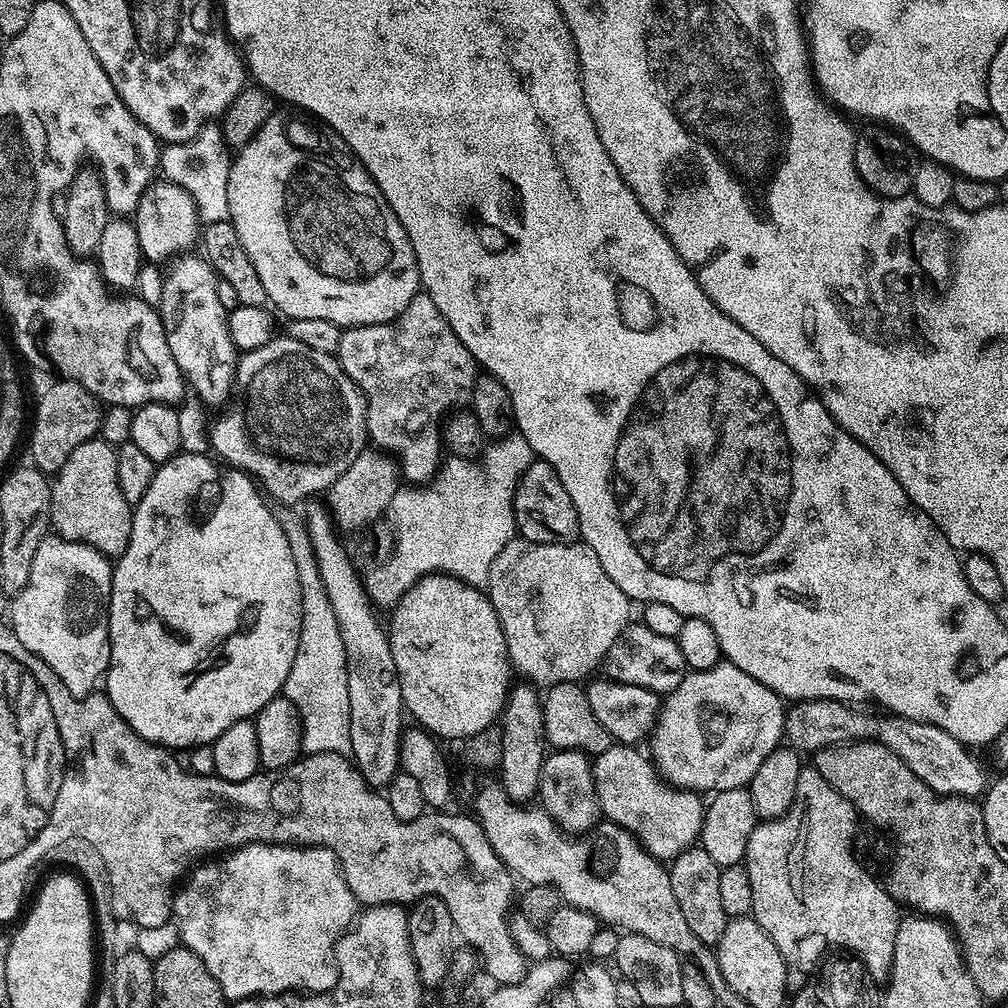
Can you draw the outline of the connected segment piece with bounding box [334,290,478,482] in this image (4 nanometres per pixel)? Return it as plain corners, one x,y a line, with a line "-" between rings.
421,290
396,320
343,329
340,345
334,355
340,361
342,370
346,370
368,401
368,440
398,455
405,481
430,480
442,463
442,417
456,406
451,404
458,403
463,396
465,399
471,393
478,375
476,360
470,350
466,350
458,334
450,330
450,322
446,322
446,318
442,318
442,310
434,306
434,298

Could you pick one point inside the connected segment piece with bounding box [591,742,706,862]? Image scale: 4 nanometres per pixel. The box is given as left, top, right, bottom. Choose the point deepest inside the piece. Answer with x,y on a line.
666,820

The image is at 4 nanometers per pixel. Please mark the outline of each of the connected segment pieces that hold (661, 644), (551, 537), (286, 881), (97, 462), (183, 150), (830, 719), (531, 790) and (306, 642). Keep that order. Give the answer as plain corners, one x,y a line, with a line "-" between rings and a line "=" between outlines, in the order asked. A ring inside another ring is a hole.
642,622
629,623
622,634
614,638
614,646
610,646
602,668
603,671
608,671
605,672
607,679
630,686
642,686
657,694
667,694
675,690
686,674
686,665
678,642
675,639
662,638
662,634
654,634
654,630
650,630
=
533,459
530,467
520,475
520,481
514,494
514,514
516,531
523,539
539,544
559,544
572,542
580,535
580,523
574,502
562,486
562,478
550,466
550,462
=
245,844
221,860
224,861
220,865
212,864
216,862
204,862
193,867
182,887
175,893
172,915
180,932
180,944
198,954
198,958
202,958
206,970
214,974
225,997
232,1002
249,998
276,998
281,994
291,993
288,992
291,988
304,988
300,990
308,994
332,991
332,987
336,985
336,942
348,931
358,915
358,901
354,898
350,886
346,886
344,876
340,873
340,865
336,863
336,855
329,848
309,848
291,844
=
99,438
82,442
55,473
51,486
50,524
55,535
90,546
109,558
119,558
124,553
130,542
133,505
122,498
118,486
118,458
113,445
=
209,122
201,128
200,133
193,140
187,140
181,144
165,143
160,150
158,168
163,179
182,186
182,190
190,194
196,207
196,215
204,224
209,224
228,219
230,210
228,183
233,159
233,153
224,140
223,131
215,123
=
801,700
787,709
784,718
784,735
787,743
801,753
815,754
821,748
831,748
869,738
885,744
918,778
926,782
941,796
967,796
976,798
985,791
986,779
980,764
971,756
965,745
957,742
946,730
922,722
914,722
905,716
879,714
864,717
861,709
849,706
842,700
=
521,684
508,693
502,713
502,762
498,769
498,783
515,802
528,802
540,790
540,771
546,755
544,738
544,705
542,696
531,685
=
307,547
295,549
294,566
298,569
298,590
302,590
302,626
298,654
294,654
294,666
290,666
290,674
286,674
282,695
294,702
300,715
304,727
302,749
305,753
337,752
351,757
350,698
340,632
336,628
330,602
322,595
318,566
310,558

